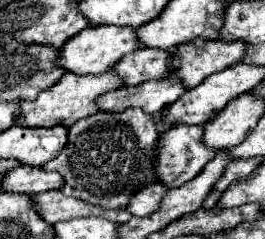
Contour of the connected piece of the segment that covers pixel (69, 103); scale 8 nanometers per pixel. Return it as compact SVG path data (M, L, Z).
M110 71L102 75L76 75L76 73L64 73L60 81L56 81L50 89L42 91L32 101L20 101L20 115L16 119L16 125L20 127L56 127L58 123L64 127L72 127L78 119L90 117L96 113L96 97L118 89L120 79L112 75Z

